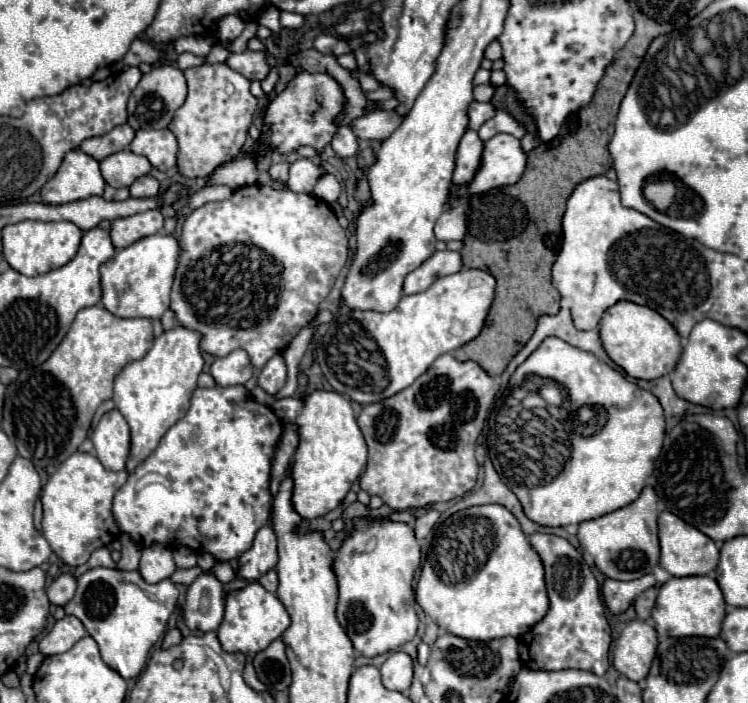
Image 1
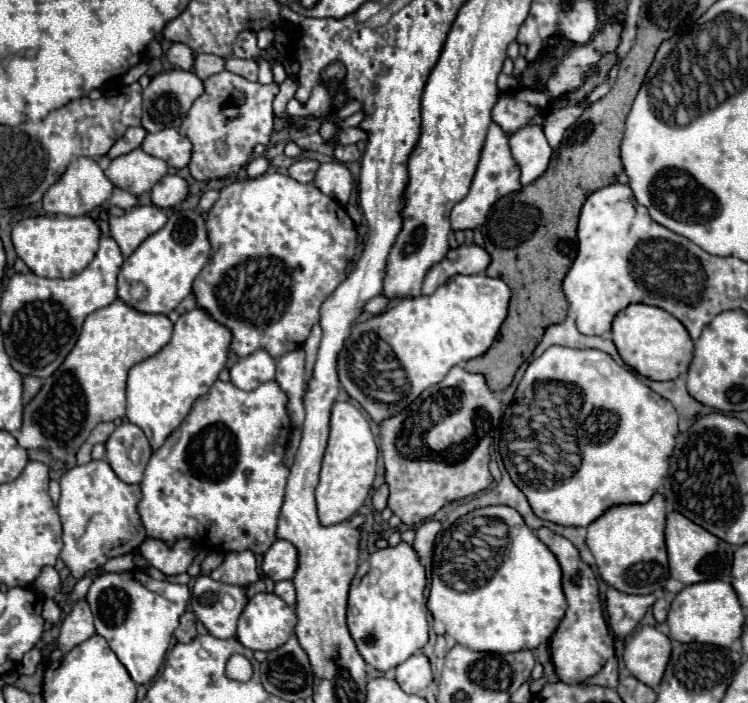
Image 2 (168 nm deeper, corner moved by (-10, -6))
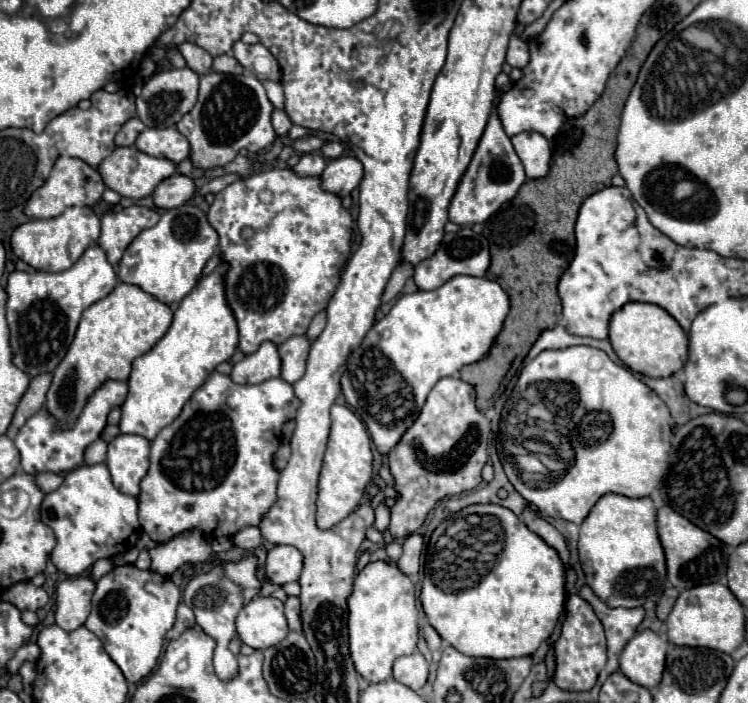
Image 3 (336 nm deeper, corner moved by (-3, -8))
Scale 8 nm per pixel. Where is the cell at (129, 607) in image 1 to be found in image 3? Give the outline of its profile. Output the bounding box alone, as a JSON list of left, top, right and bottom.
[85,565,181,683]

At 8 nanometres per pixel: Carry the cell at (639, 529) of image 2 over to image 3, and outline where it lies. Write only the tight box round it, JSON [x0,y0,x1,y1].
[579,495,667,607]

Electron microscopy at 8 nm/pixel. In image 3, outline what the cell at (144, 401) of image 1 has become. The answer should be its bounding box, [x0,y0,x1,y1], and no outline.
[121,263,237,439]

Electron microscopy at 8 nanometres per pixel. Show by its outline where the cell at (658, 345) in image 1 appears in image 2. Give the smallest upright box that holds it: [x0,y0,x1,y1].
[612,303,694,381]

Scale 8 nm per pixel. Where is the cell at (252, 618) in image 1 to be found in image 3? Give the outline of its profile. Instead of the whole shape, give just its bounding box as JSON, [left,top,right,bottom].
[237,597,287,649]

